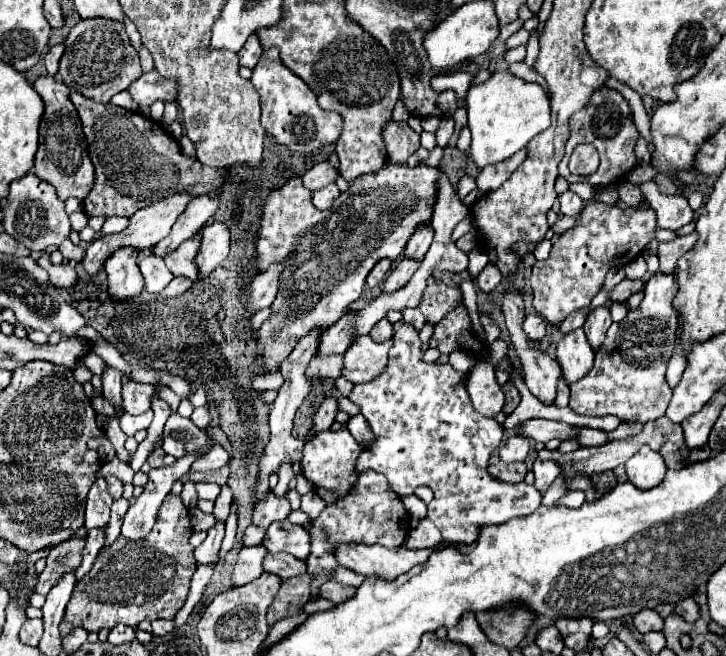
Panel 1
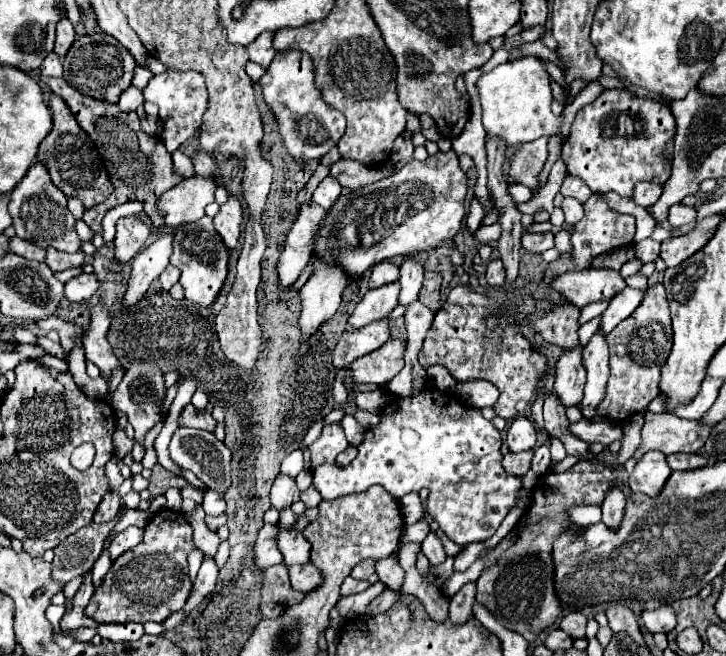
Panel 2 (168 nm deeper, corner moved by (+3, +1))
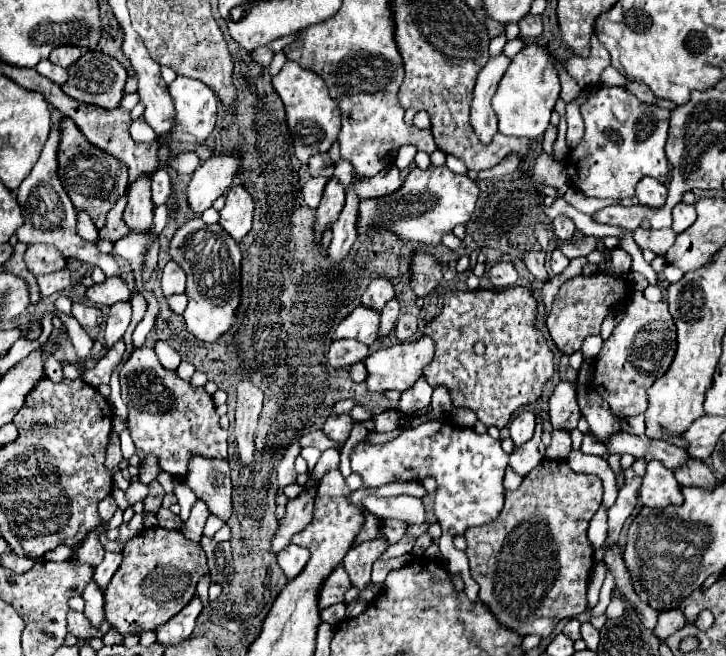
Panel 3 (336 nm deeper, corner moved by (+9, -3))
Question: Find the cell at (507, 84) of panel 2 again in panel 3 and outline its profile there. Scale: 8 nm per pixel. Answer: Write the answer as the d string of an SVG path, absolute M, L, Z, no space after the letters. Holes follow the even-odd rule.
M529 44L523 48L509 64L505 70L503 78L497 84L497 90L491 98L491 106L497 114L499 120L499 132L505 136L515 136L515 138L539 138L547 130L551 110L557 102L559 96L559 76L557 70L553 68L547 48Z

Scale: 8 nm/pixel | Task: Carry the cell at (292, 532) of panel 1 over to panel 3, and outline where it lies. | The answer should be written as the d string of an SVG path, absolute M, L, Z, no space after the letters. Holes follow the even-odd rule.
M289 544L285 550L277 554L277 564L287 574L287 578L295 578L309 562L309 552L297 544Z

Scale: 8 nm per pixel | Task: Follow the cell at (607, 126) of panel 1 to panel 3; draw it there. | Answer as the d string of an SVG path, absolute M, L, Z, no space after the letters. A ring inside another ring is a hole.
M595 86L589 100L581 106L585 122L585 136L569 150L567 174L573 188L593 198L631 198L641 178L651 176L659 182L667 182L669 164L665 156L669 110L649 106L637 100L623 88Z

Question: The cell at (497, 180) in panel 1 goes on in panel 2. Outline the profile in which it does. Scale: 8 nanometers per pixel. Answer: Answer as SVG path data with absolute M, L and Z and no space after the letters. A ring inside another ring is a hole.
M539 138L515 148L511 156L511 178L517 178L527 188L539 188L539 174L547 162L547 138Z

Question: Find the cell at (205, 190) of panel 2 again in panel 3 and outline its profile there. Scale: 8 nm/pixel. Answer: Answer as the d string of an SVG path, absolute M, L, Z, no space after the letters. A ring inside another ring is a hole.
M213 154L199 166L187 186L187 204L193 214L201 214L211 208L215 198L219 198L239 168L239 156L233 154Z

